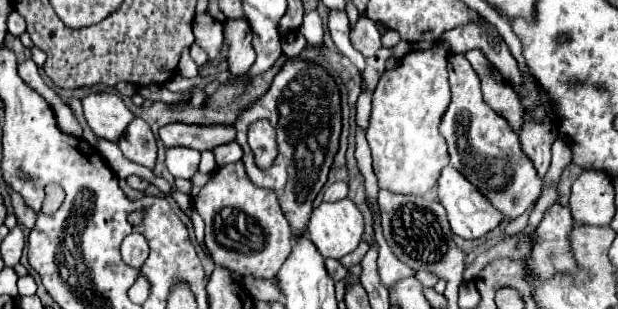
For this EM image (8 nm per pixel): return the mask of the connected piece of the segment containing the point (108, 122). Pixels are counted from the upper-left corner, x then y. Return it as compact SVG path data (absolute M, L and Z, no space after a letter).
M88 93L82 97L82 111L88 127L108 141L118 141L126 125L134 119L122 99L112 93Z

